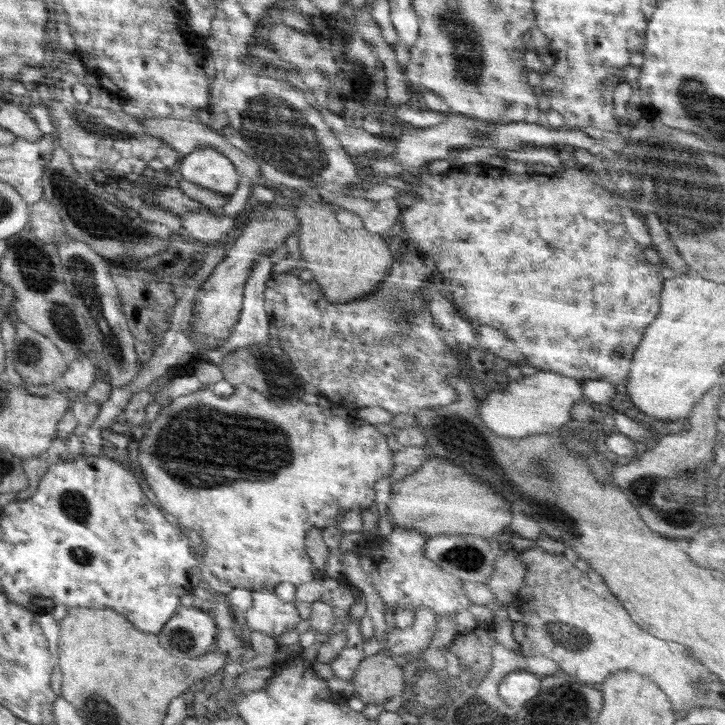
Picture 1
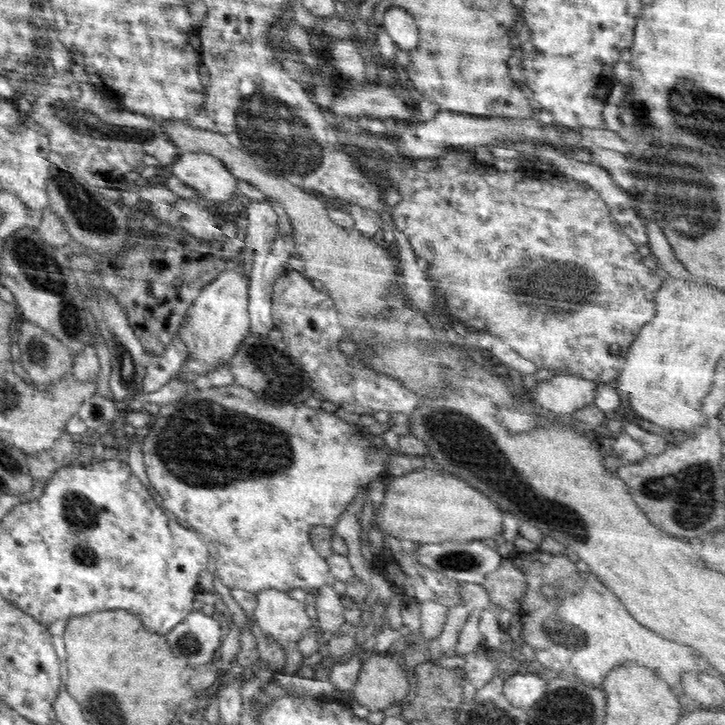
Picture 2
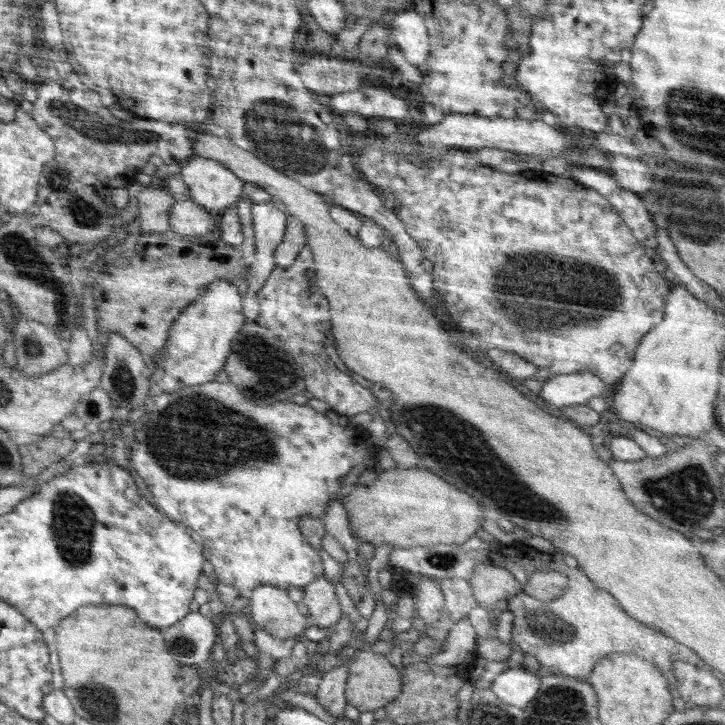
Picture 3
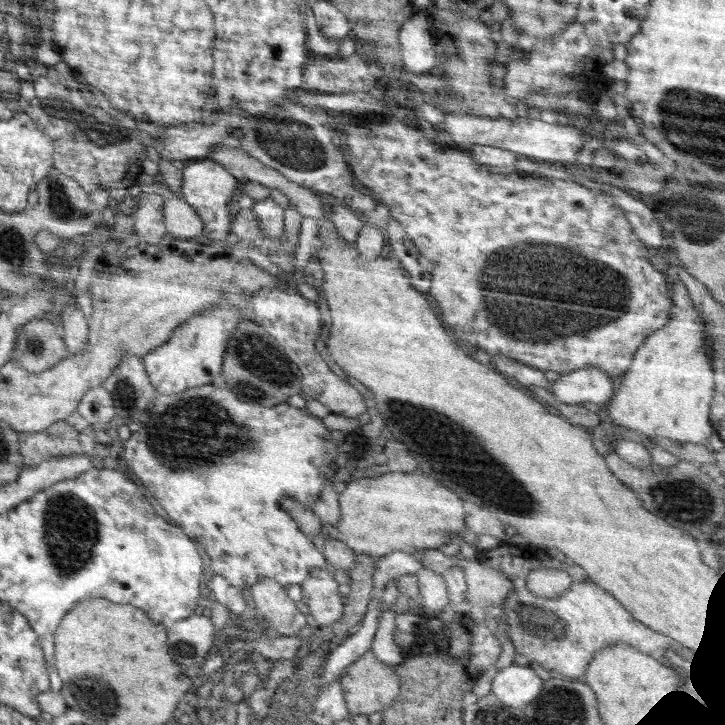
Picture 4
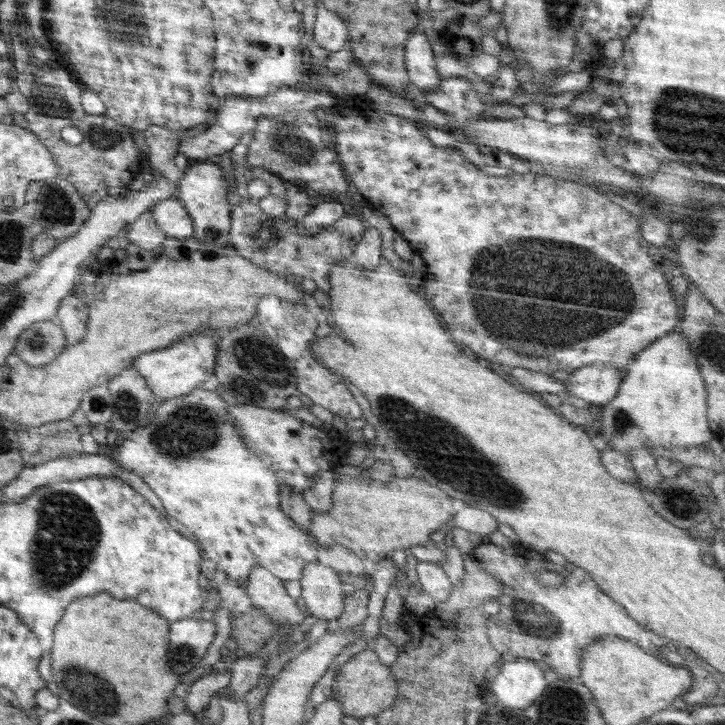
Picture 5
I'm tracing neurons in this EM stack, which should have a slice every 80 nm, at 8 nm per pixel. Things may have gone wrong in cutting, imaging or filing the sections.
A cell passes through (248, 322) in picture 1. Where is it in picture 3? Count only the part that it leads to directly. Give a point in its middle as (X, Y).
(269, 225)

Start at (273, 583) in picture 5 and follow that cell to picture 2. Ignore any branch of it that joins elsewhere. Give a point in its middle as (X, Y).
(276, 613)

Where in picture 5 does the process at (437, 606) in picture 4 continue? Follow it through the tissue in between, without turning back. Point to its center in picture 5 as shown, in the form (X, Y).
(436, 584)

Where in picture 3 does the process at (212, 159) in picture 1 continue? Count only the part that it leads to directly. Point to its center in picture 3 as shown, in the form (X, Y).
(210, 183)

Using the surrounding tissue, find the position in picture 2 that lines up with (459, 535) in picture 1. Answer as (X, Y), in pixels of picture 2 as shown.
(465, 537)

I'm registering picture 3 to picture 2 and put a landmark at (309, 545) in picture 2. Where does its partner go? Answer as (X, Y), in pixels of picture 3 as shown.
(303, 543)

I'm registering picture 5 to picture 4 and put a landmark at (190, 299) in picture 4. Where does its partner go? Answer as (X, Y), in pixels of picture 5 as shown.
(190, 299)

